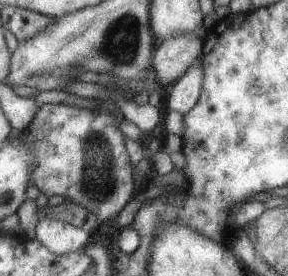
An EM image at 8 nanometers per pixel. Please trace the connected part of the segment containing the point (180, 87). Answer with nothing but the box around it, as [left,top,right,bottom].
[167,56,204,116]

